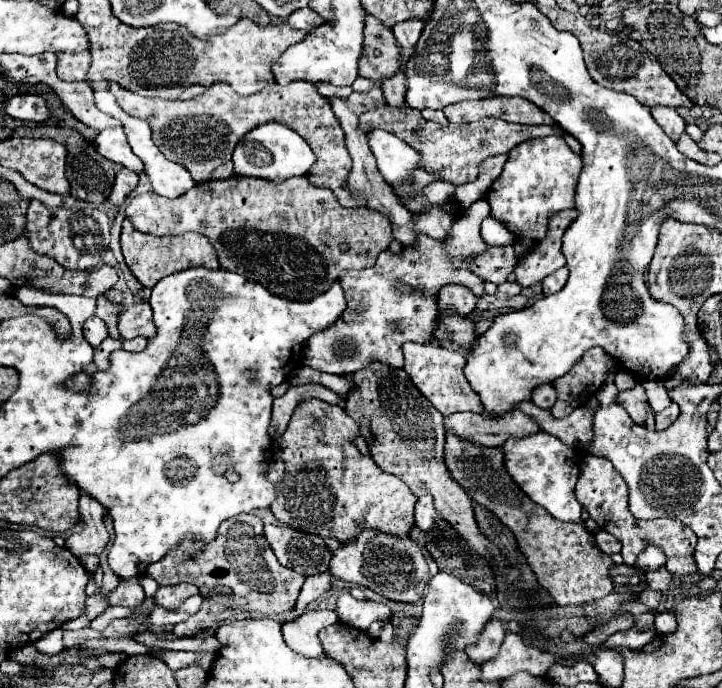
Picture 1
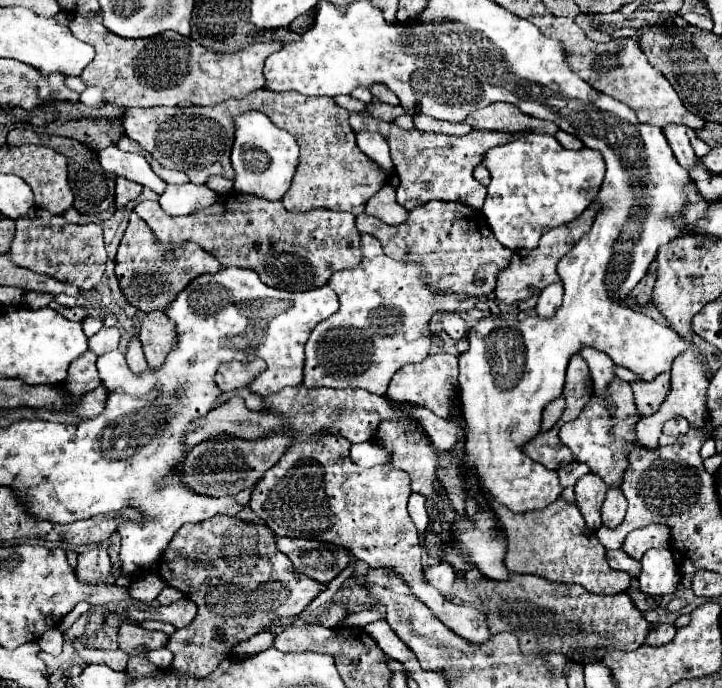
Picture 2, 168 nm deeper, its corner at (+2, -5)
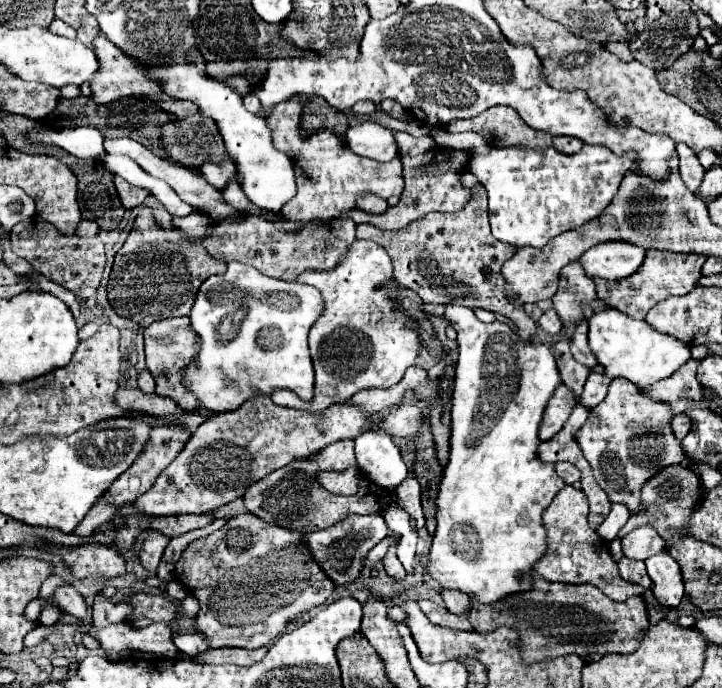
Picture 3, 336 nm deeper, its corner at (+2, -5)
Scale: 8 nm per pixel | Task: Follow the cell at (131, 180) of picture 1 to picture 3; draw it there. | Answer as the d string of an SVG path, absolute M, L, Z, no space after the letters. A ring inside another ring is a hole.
M114 176L114 184L116 184L118 196L122 200L122 206L126 210L132 210L134 206L140 206L150 196L150 190L144 190L140 186L132 186L124 178L118 178L118 176Z

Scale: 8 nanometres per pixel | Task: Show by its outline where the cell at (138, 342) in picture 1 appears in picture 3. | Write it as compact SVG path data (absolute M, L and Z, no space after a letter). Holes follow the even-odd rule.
M148 370L140 372L140 376L138 376L138 388L140 388L144 394L152 394L152 392L154 392L156 384L154 384L154 378L152 378L152 374L150 374Z

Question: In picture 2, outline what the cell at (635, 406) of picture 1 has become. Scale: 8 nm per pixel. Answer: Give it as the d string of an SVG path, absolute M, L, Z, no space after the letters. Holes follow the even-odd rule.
M670 372L660 374L656 380L650 382L634 382L632 390L636 396L636 410L640 418L646 418L654 414L660 408L662 400L666 398L670 390Z

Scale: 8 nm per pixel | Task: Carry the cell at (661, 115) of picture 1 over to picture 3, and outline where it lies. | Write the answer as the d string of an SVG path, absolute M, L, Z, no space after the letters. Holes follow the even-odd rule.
M678 144L676 146L676 152L680 156L680 176L686 184L686 188L690 192L696 192L700 182L702 182L702 174L704 174L704 168L702 164L698 162L696 154L690 152L690 148L686 144Z

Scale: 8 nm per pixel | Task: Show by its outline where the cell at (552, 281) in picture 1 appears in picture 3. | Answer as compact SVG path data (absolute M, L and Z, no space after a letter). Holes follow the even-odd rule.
M546 310L546 312L542 314L542 318L538 320L538 324L540 324L540 328L542 328L546 334L550 334L550 336L556 336L556 334L562 330L562 322L560 322L556 310Z

